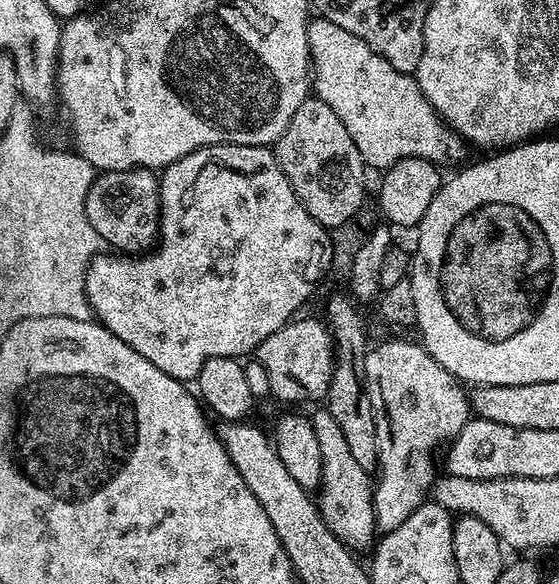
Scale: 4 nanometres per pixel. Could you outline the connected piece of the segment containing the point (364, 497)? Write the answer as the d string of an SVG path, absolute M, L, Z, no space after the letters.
M319 409L312 415L316 429L316 437L320 437L320 449L324 457L324 473L322 486L316 502L321 510L324 521L332 529L336 538L342 540L347 547L359 549L375 542L376 528L374 525L374 483L371 472L360 469L360 464L348 450L348 440L344 437L340 425L336 425L336 417L325 409Z

